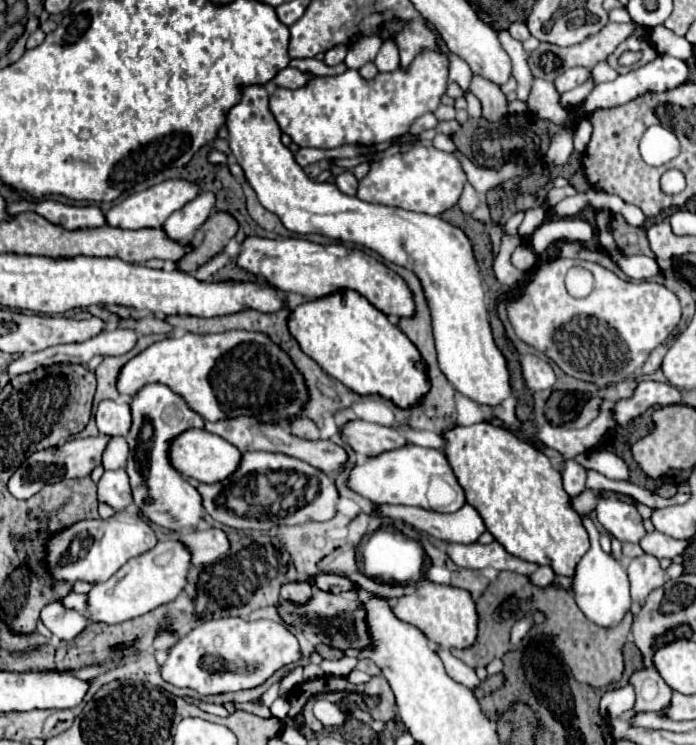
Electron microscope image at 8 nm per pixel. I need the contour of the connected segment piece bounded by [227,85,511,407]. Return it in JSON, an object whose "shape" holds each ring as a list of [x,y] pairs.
{"shape":[[[261,85],[243,89],[239,105],[227,115],[227,129],[229,147],[261,205],[275,213],[291,233],[319,233],[363,245],[377,251],[383,259],[413,271],[421,279],[433,317],[439,367],[461,395],[489,407],[501,405],[511,395],[507,361],[497,349],[487,321],[485,289],[473,247],[459,227],[453,227],[441,217],[365,203],[341,193],[335,183],[327,181],[319,185],[309,179],[295,163],[293,153],[281,143],[281,129],[269,111],[269,97]]]}

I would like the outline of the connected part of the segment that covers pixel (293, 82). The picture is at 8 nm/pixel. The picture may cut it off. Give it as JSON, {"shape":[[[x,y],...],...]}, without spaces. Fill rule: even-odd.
{"shape":[[[287,67],[287,69],[279,71],[271,83],[279,85],[279,87],[287,87],[287,89],[301,89],[301,85],[307,85],[311,79],[313,79],[311,73],[299,71],[295,67]]]}

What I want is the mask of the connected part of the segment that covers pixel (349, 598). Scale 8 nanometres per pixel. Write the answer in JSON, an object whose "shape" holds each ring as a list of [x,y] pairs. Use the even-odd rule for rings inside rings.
{"shape":[[[315,589],[315,595],[307,605],[299,607],[299,605],[291,605],[291,603],[283,603],[279,607],[279,613],[281,613],[285,623],[291,623],[295,627],[315,629],[319,639],[329,647],[345,651],[347,647],[363,649],[369,645],[369,637],[367,637],[365,623],[363,623],[363,611],[361,611],[359,599],[353,591],[347,591],[345,595],[333,595],[329,591]]]}

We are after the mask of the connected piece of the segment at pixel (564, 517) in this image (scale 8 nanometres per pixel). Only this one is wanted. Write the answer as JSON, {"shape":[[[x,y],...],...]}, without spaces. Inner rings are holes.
{"shape":[[[475,423],[471,427],[455,427],[445,433],[447,459],[459,485],[465,491],[467,503],[473,505],[483,517],[487,531],[515,557],[537,565],[551,565],[555,575],[573,577],[577,561],[589,549],[589,535],[583,527],[579,513],[571,505],[571,497],[563,489],[561,473],[553,469],[549,457],[537,451],[533,445],[519,441],[513,433],[493,427],[489,423]]]}

